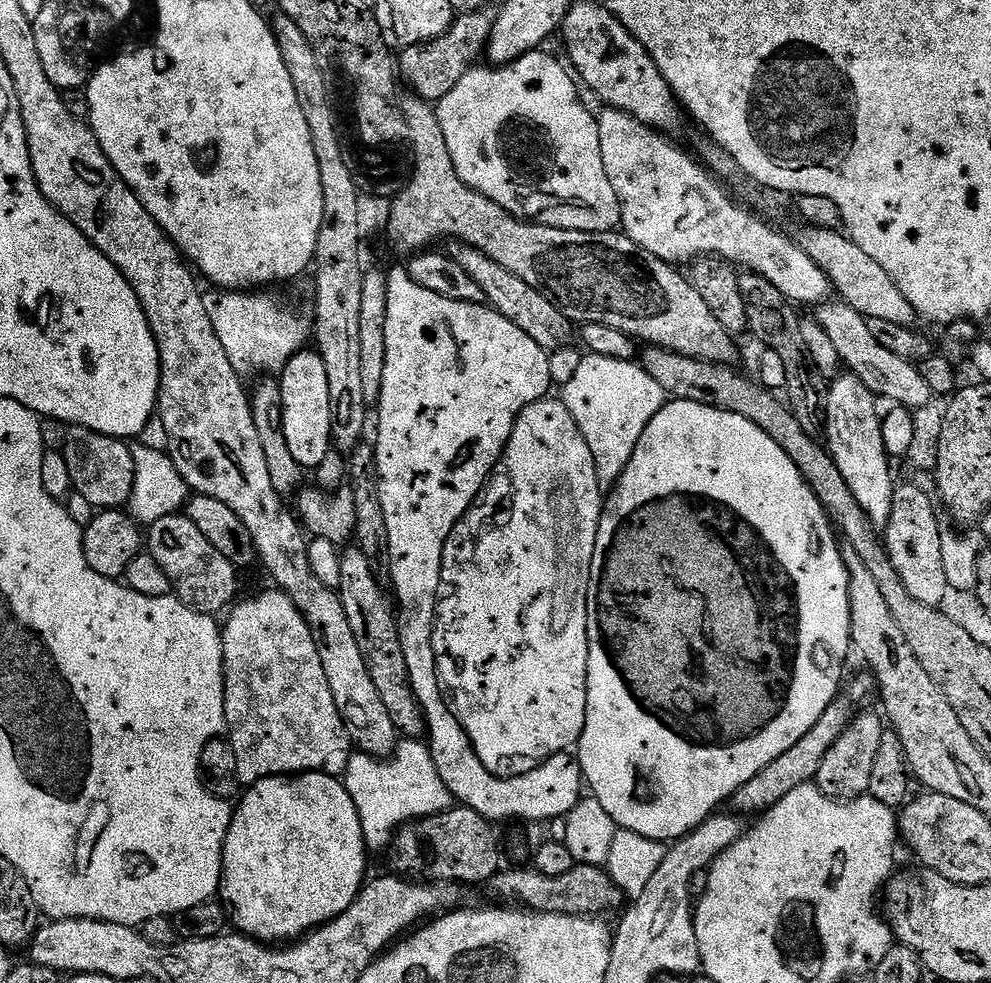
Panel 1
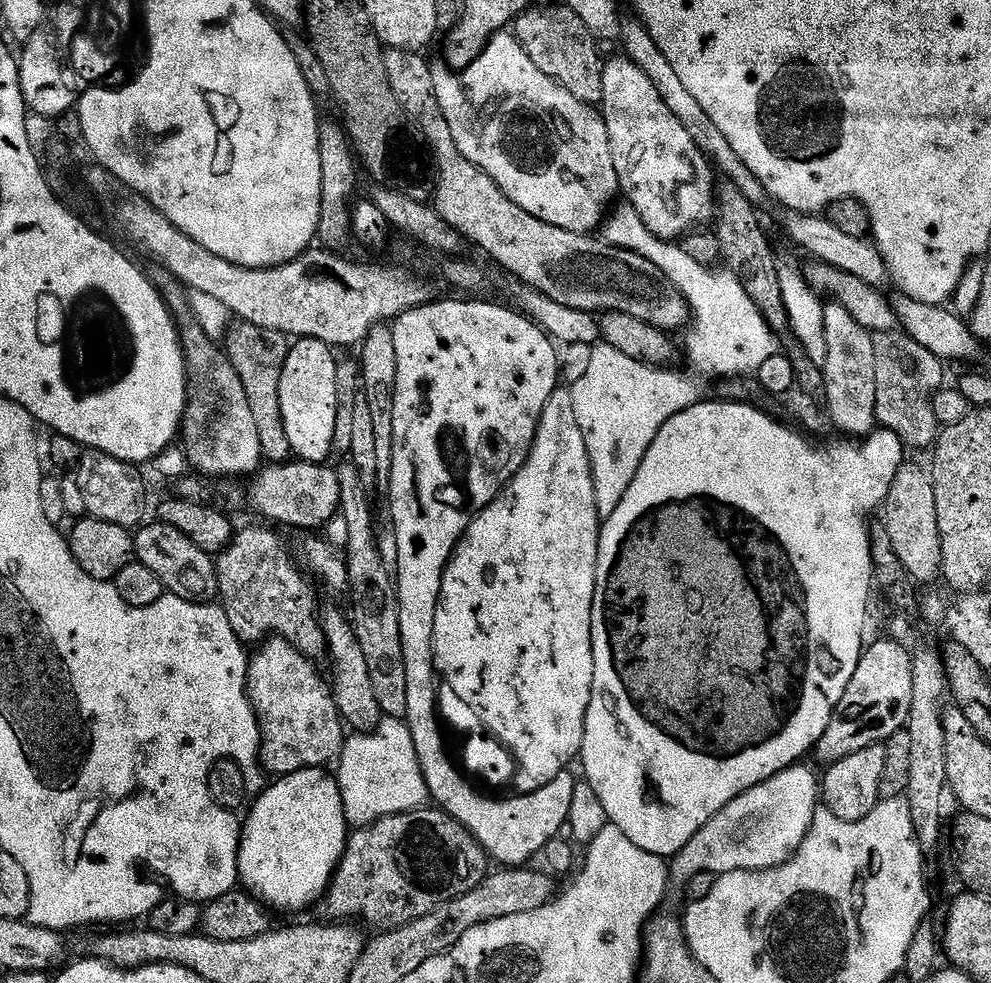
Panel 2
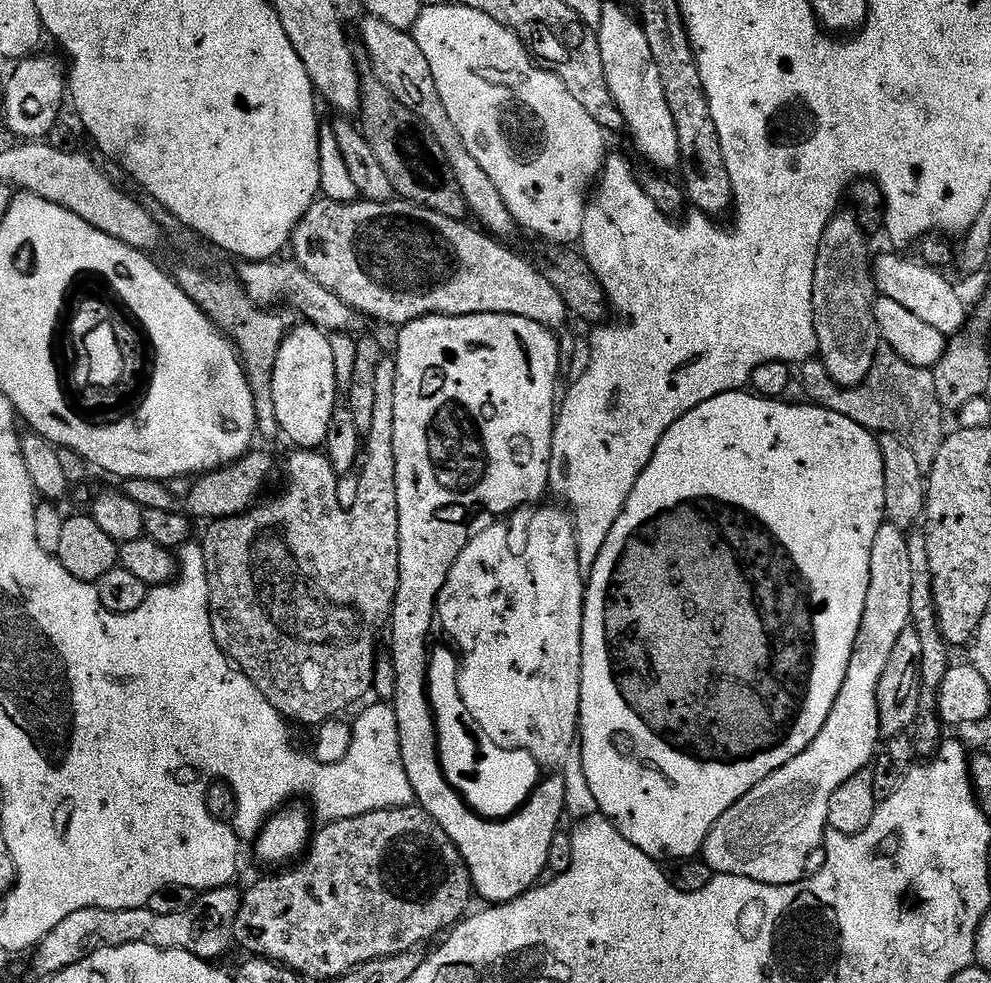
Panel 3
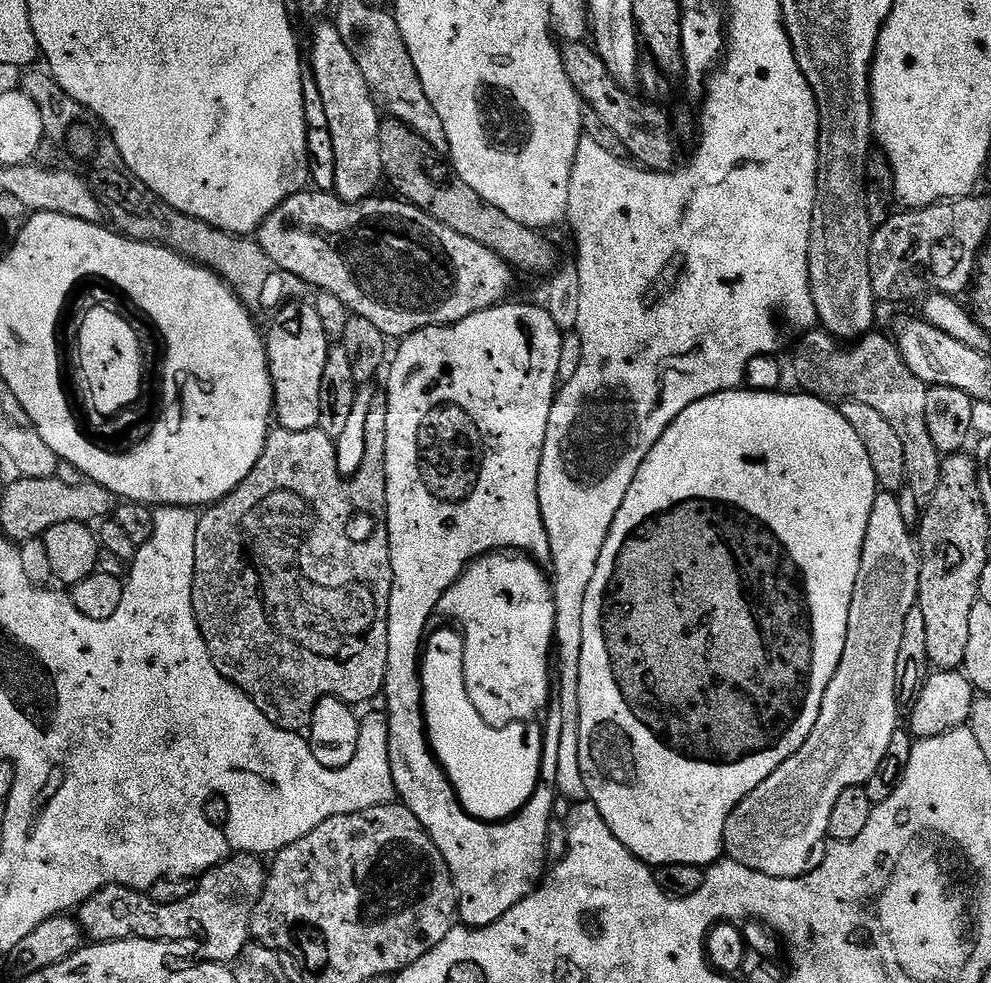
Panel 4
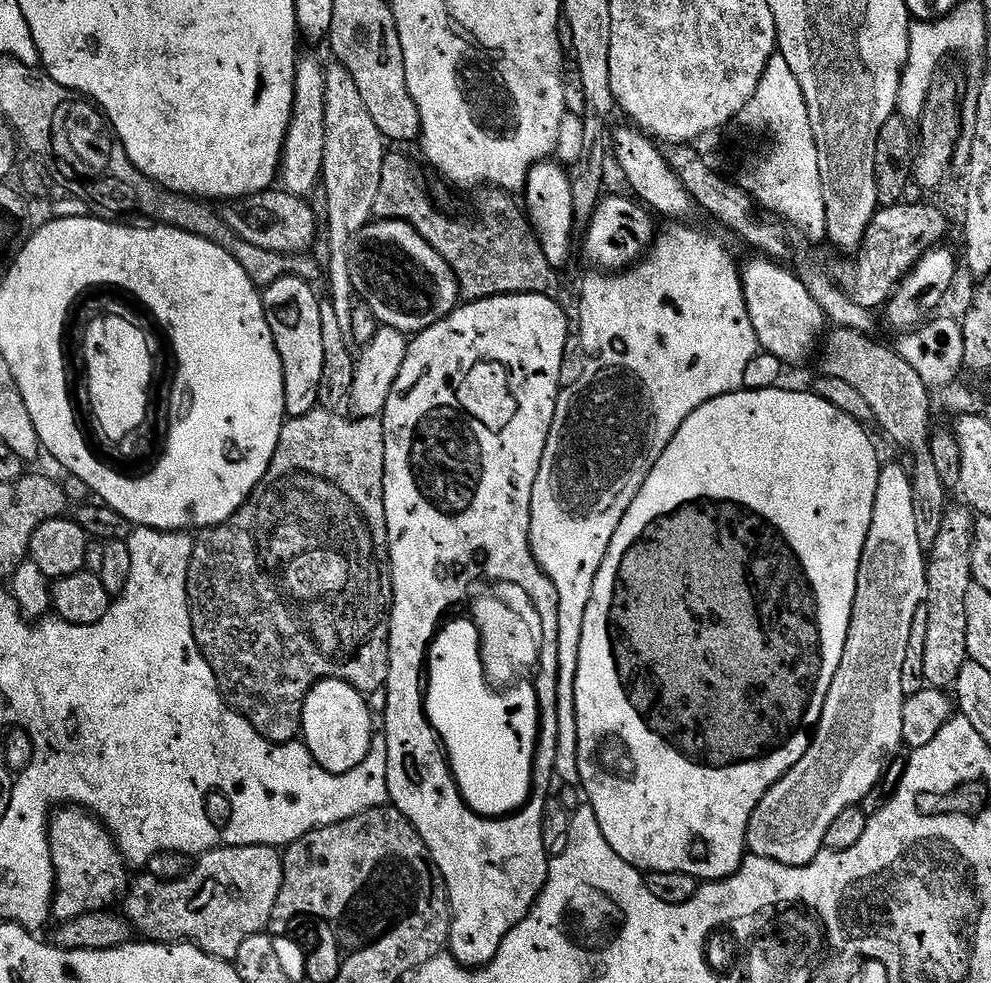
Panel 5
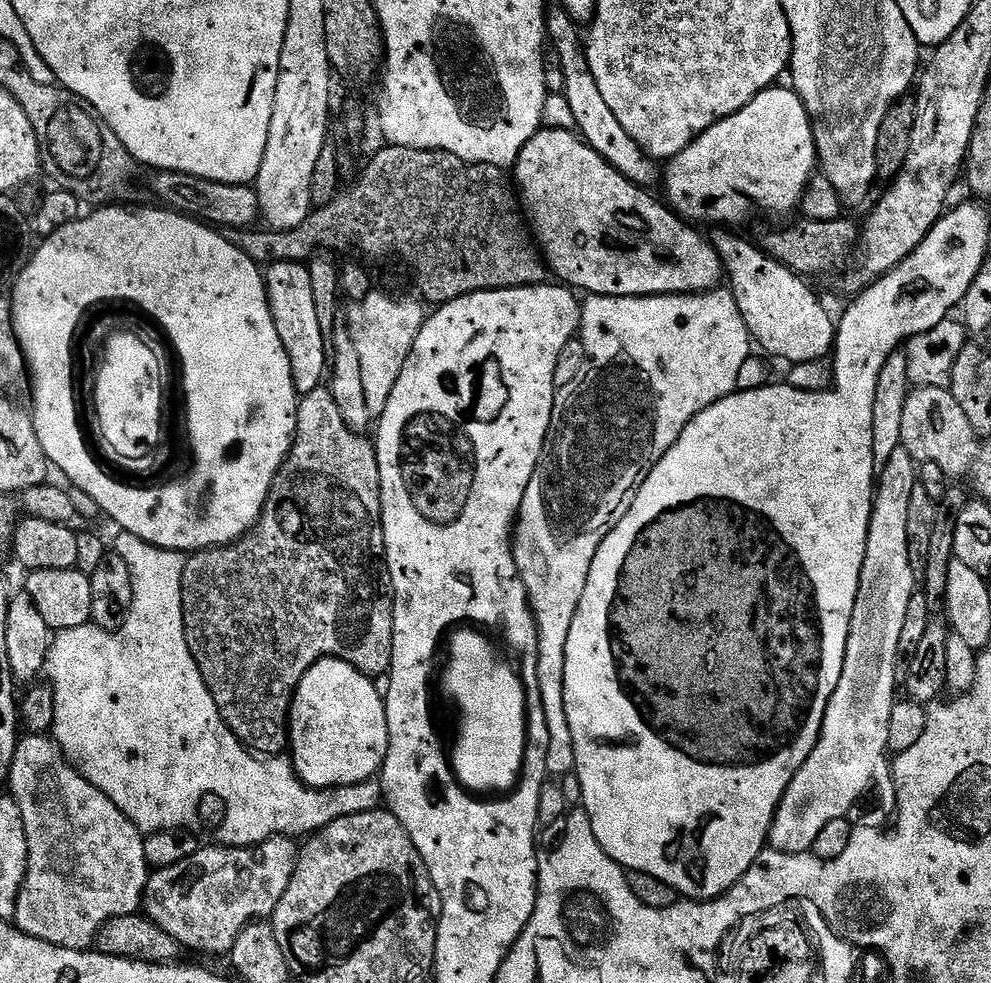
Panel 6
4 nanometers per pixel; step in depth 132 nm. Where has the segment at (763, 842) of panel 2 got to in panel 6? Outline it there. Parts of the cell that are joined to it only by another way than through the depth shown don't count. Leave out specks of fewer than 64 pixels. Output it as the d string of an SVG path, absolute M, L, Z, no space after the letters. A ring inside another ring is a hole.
M899 448L894 450L894 454L886 461L886 466L879 469L878 483L874 489L874 499L872 501L872 517L870 518L870 526L868 527L868 541L866 542L866 558L862 562L862 578L858 586L858 598L854 602L854 614L850 618L850 634L846 642L846 658L842 666L842 678L838 678L838 686L834 690L834 694L830 698L830 702L826 706L826 714L822 722L822 730L818 742L814 746L814 750L810 754L810 758L806 758L806 762L802 766L802 770L798 770L798 774L794 774L794 782L790 782L790 786L786 790L786 794L782 798L782 802L774 818L772 819L772 829L768 832L768 839L771 847L776 848L779 852L786 854L798 854L799 852L811 853L814 838L818 838L818 834L828 823L835 820L842 820L847 817L848 811L858 803L865 799L868 787L872 784L872 779L880 772L880 767L884 764L884 755L889 755L889 727L890 716L898 701L896 688L898 692L898 680L896 684L896 664L901 663L900 651L898 650L898 641L902 638L902 625L906 622L906 609L910 606L910 598L918 590L918 574L910 566L910 550L908 549L908 539L906 538L906 522L910 511L910 494L914 494L914 486L918 483L918 462L914 458L910 458L910 454L906 449Z

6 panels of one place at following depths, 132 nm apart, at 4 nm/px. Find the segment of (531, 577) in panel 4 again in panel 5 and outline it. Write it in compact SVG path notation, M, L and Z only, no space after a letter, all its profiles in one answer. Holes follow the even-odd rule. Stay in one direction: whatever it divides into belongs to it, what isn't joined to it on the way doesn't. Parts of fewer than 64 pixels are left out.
M497 583L487 591L487 599L480 601L477 616L484 628L485 660L493 680L508 680L516 667L528 664L528 661L539 661L542 618L538 618L538 610L524 588Z

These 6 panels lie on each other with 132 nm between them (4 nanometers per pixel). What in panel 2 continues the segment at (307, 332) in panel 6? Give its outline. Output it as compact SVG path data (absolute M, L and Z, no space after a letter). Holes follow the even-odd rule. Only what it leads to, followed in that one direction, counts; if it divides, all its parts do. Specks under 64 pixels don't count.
M297 339L289 347L286 366L282 366L282 422L286 422L286 438L290 438L293 457L311 464L323 464L333 455L335 414L337 413L338 387L335 378L338 356L329 345L317 340Z

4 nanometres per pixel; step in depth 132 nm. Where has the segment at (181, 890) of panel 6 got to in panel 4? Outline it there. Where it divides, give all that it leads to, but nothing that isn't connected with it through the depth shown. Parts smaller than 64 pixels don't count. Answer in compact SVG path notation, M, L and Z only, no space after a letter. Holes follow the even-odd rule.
M232 854L223 864L199 877L195 892L169 905L159 905L134 888L107 884L80 905L80 928L89 941L98 944L111 940L197 940L205 961L228 966L250 942L254 906L258 906L267 880L266 864L261 857Z

